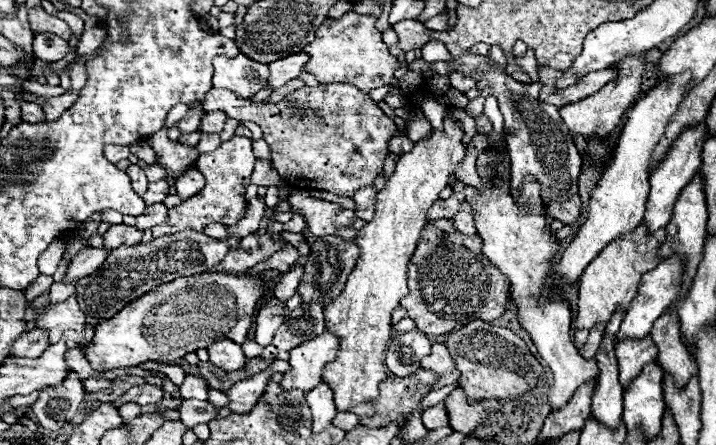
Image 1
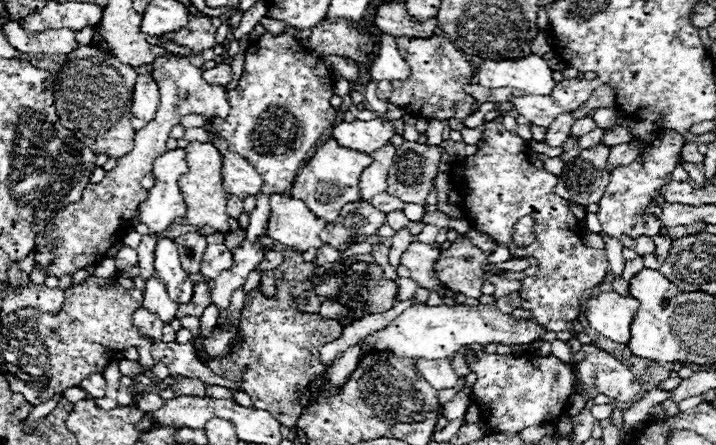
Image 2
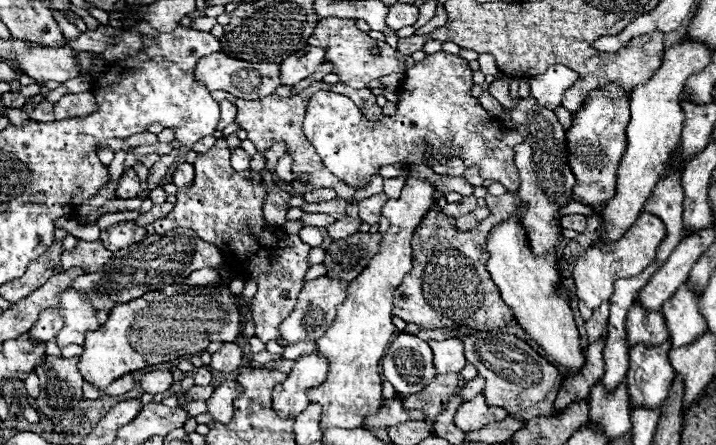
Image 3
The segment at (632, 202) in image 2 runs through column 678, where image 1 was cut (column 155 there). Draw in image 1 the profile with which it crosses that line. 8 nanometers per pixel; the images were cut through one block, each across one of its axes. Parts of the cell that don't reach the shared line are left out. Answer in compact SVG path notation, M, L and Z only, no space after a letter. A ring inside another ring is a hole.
M162 128L148 138L148 144L156 152L156 164L166 168L166 176L178 178L188 168L194 166L198 152L192 146L184 146L179 141L173 142L168 138L168 129Z

